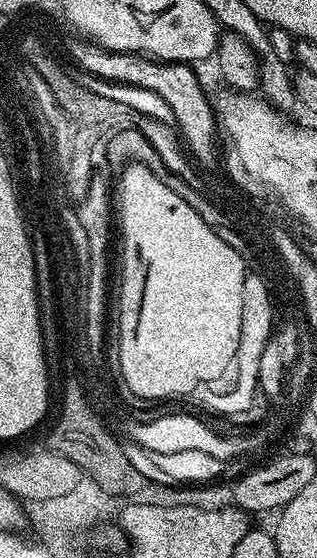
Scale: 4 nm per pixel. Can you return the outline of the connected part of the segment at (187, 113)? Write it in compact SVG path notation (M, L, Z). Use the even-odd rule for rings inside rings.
M79 42L79 45L73 50L73 56L83 68L82 71L86 73L94 74L98 78L105 78L109 81L125 82L130 86L145 87L149 91L155 91L156 94L163 97L163 100L167 100L167 104L169 104L172 111L175 112L178 133L181 135L182 141L188 153L192 156L192 159L196 163L201 162L207 166L211 165L214 160L216 162L217 146L215 150L215 128L217 129L217 116L212 101L209 102L206 94L203 92L200 80L192 71L194 69L190 65L186 63L162 63L140 54L104 50L97 46L96 43L90 42Z

